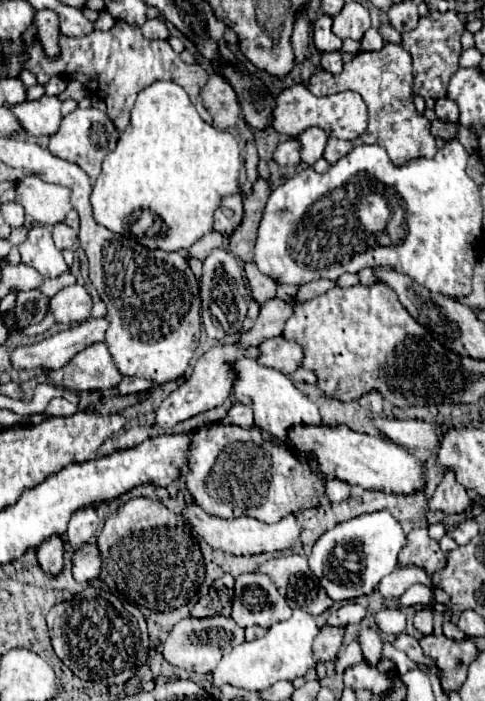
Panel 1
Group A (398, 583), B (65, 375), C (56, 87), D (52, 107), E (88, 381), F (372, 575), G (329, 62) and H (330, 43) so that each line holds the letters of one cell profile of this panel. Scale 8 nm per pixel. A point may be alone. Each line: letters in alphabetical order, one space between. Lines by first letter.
A
B E
C
D
F
G
H

